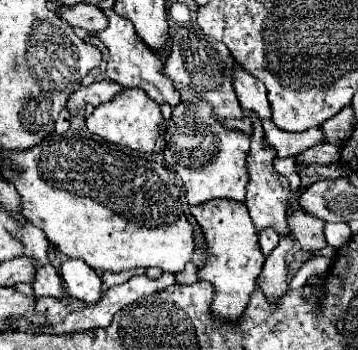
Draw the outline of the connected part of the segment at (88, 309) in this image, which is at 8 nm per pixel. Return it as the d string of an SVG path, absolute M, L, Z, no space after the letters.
M164 272L160 278L148 278L146 274L142 276L134 276L132 280L116 286L116 288L110 288L102 294L102 298L96 302L96 304L84 304L80 300L72 300L72 298L64 298L64 300L52 300L52 298L36 298L36 312L44 314L46 316L46 326L42 328L42 332L52 332L52 334L68 334L68 332L86 332L86 330L92 330L92 328L100 328L100 326L108 326L112 316L124 308L126 304L142 298L142 296L148 296L148 294L156 294L156 292L162 292L166 290L168 286L174 285L174 274Z

